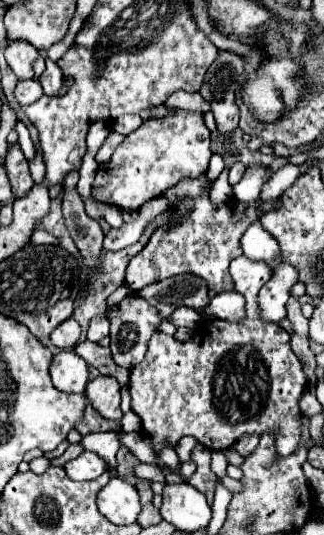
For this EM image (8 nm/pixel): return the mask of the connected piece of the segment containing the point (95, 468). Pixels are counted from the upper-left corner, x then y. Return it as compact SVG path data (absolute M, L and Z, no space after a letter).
M82 451L76 459L72 459L72 461L68 461L64 465L64 471L74 481L90 481L90 479L96 479L106 469L108 469L106 463L96 453L92 453L92 451Z

